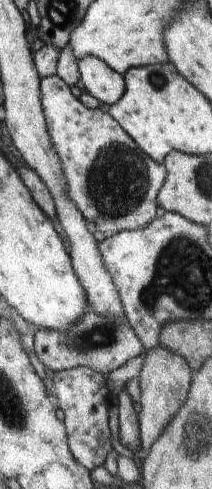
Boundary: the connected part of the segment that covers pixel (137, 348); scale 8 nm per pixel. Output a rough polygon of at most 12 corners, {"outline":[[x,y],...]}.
{"outline":[[90,310],[69,330],[35,332],[54,373],[107,376],[145,346],[125,316]]}

